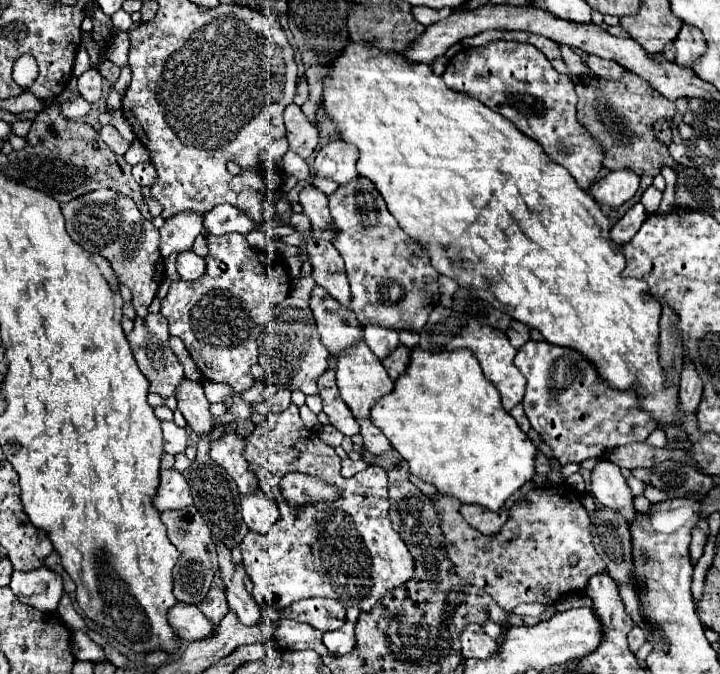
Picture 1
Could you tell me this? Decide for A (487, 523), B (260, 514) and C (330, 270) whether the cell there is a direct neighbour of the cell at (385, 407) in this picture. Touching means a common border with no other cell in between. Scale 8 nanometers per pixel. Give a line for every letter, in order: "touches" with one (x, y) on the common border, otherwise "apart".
A: touches (483, 506)
B: apart
C: apart

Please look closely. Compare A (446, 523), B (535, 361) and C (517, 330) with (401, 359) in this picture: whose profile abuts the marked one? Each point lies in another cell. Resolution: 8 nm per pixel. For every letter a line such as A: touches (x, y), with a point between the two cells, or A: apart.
A: apart
B: apart
C: apart

